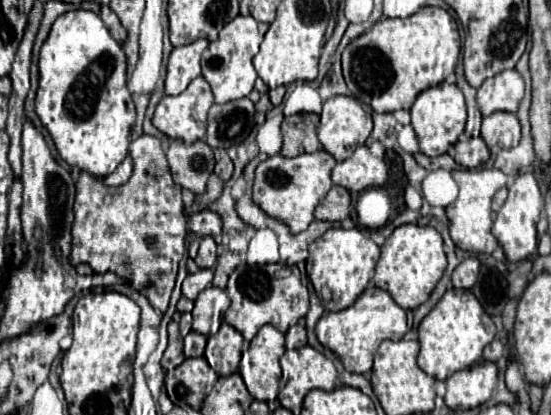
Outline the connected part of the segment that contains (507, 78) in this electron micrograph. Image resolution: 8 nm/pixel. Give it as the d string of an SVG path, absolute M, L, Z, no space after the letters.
M503 70L497 76L485 80L477 90L477 106L483 116L493 112L517 112L523 98L523 78L517 70Z

